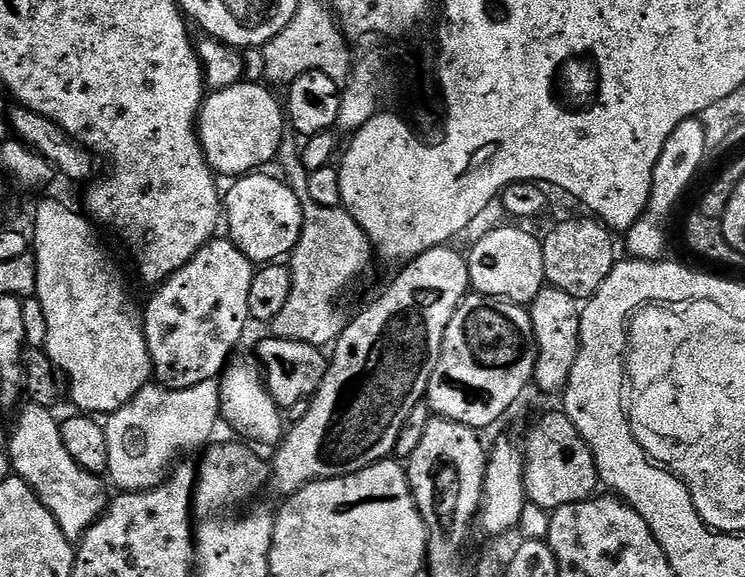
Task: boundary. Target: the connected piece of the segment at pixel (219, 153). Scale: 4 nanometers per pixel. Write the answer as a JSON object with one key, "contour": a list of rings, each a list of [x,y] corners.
{"contour":[[[248,83],[219,88],[205,95],[196,118],[196,134],[204,157],[208,159],[208,167],[221,177],[239,178],[263,169],[263,164],[275,158],[284,138],[284,128],[286,132],[286,112],[281,101],[279,104],[272,97],[273,89],[263,83]]]}

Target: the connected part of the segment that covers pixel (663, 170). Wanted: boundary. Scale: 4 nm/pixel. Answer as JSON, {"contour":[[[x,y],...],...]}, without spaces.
{"contour":[[[699,119],[684,120],[666,138],[660,151],[658,166],[654,166],[652,175],[652,197],[648,199],[648,210],[641,216],[639,222],[626,234],[628,240],[629,257],[638,260],[658,260],[665,255],[664,252],[664,219],[672,212],[676,199],[687,190],[704,160],[704,147],[708,144],[708,132],[700,125]]]}

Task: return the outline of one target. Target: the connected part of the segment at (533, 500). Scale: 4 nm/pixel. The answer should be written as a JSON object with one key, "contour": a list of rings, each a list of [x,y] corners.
{"contour":[[[556,410],[549,416],[542,417],[533,426],[532,433],[528,436],[528,445],[523,445],[522,451],[524,453],[524,495],[531,507],[533,504],[536,508],[545,508],[545,513],[551,514],[562,506],[581,504],[583,500],[593,499],[597,495],[601,483],[592,452],[586,446],[582,434],[578,434],[578,430],[563,411]]]}

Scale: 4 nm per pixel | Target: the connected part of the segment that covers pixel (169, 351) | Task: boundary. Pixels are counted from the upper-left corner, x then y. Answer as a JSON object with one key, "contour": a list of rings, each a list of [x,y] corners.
{"contour":[[[227,238],[209,240],[186,266],[182,266],[155,289],[156,297],[142,312],[144,337],[150,350],[155,379],[166,388],[189,388],[198,382],[217,379],[233,359],[232,351],[240,344],[250,325],[250,286],[254,265]]]}

